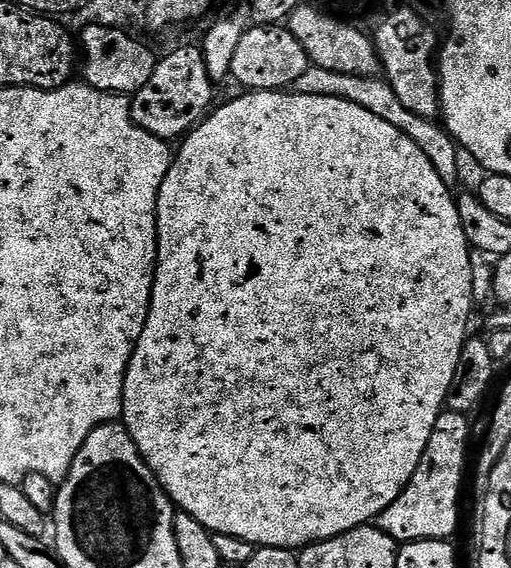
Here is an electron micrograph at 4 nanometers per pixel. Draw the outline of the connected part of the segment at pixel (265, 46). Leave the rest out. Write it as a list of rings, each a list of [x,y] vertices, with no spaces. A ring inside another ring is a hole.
[[[258,24],[251,26],[244,36],[240,39],[240,46],[233,55],[230,76],[232,80],[239,84],[239,89],[249,90],[251,92],[280,92],[289,89],[311,66],[308,54],[300,42],[290,33],[289,27],[282,24]]]

